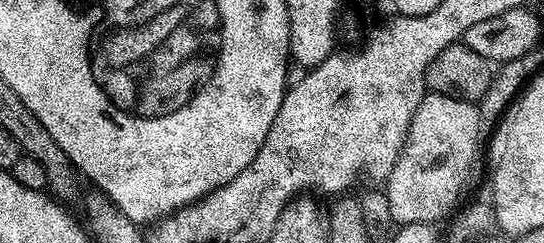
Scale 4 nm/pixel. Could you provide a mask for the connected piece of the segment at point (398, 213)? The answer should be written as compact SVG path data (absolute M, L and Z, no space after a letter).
M427 92L412 115L402 150L384 181L395 226L434 221L439 213L449 213L459 204L458 196L464 193L462 179L471 172L470 164L478 153L478 133L482 132L477 104Z

